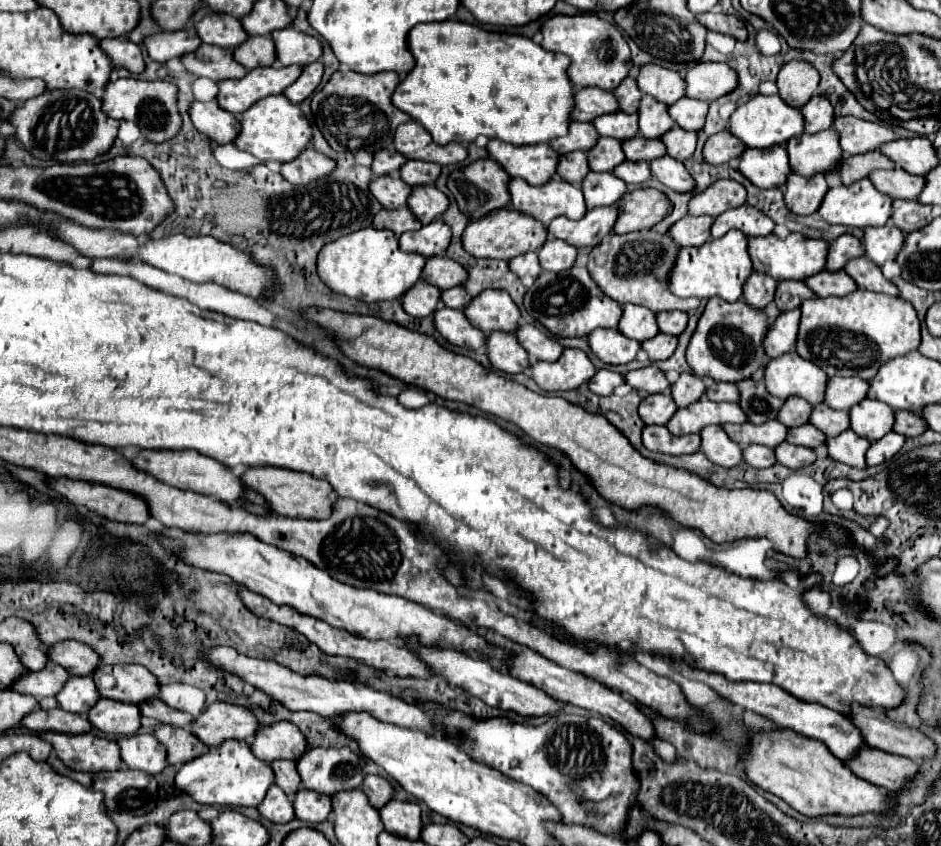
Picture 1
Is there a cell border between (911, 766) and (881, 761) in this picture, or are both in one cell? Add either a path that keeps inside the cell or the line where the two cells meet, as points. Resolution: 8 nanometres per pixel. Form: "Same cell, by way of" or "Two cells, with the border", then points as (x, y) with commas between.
Same cell, by way of (896, 768)

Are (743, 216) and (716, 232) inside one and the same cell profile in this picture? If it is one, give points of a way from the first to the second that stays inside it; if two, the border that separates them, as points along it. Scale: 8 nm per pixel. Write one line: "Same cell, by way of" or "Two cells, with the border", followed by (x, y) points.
Same cell, by way of (718, 221)

